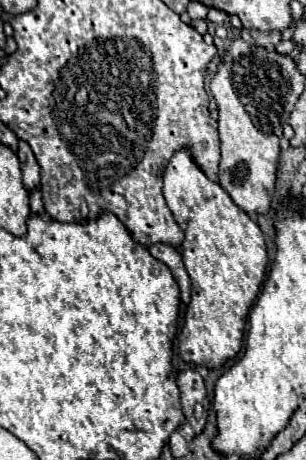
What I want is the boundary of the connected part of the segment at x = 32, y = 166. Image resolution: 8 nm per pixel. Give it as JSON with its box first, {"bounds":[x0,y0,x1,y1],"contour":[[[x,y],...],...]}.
{"bounds":[18,140,40,190],"contour":[[[24,140],[18,142],[18,158],[22,164],[22,178],[24,178],[26,188],[28,190],[36,188],[40,184],[40,168],[38,168],[38,162],[34,158],[32,148]]]}

